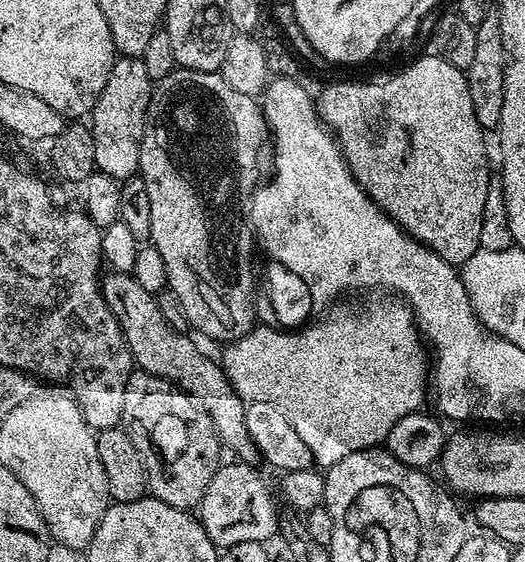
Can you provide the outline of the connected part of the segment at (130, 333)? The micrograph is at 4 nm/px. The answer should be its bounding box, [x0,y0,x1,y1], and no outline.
[102,273,258,463]

